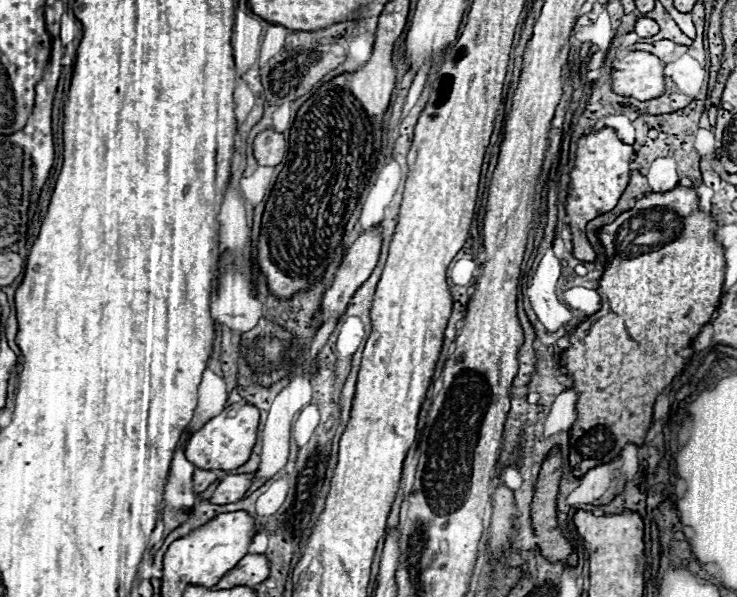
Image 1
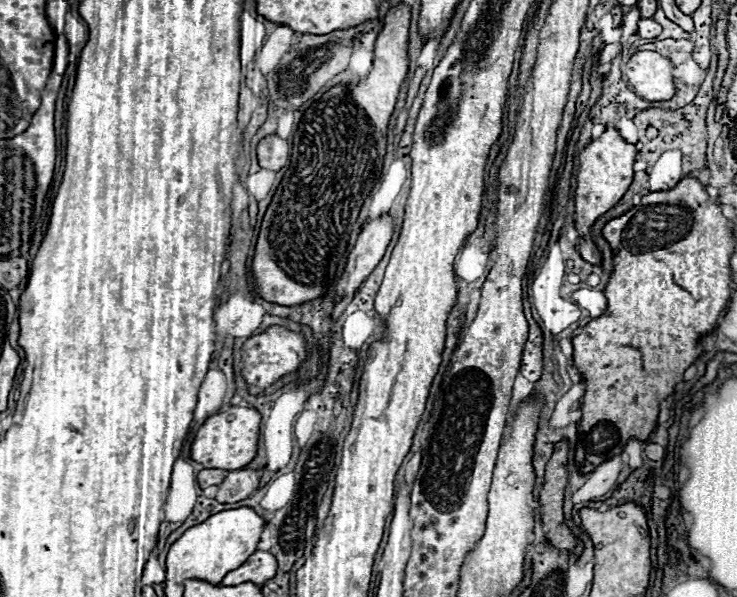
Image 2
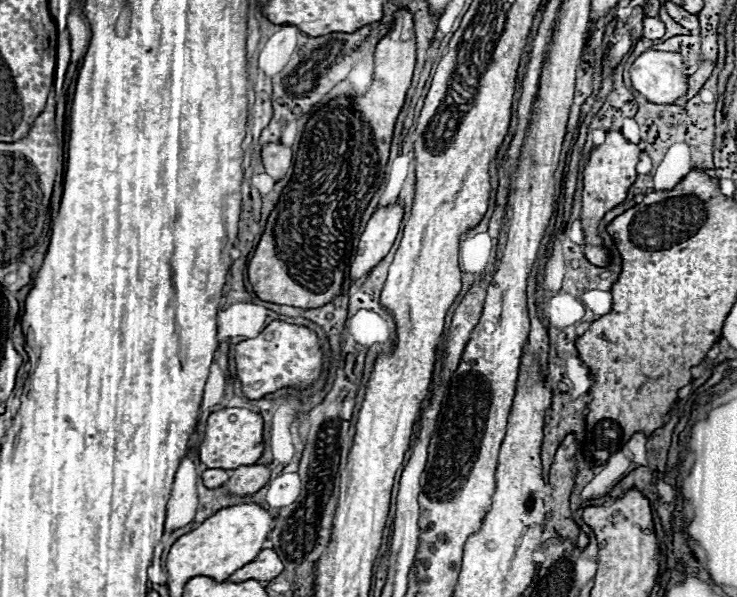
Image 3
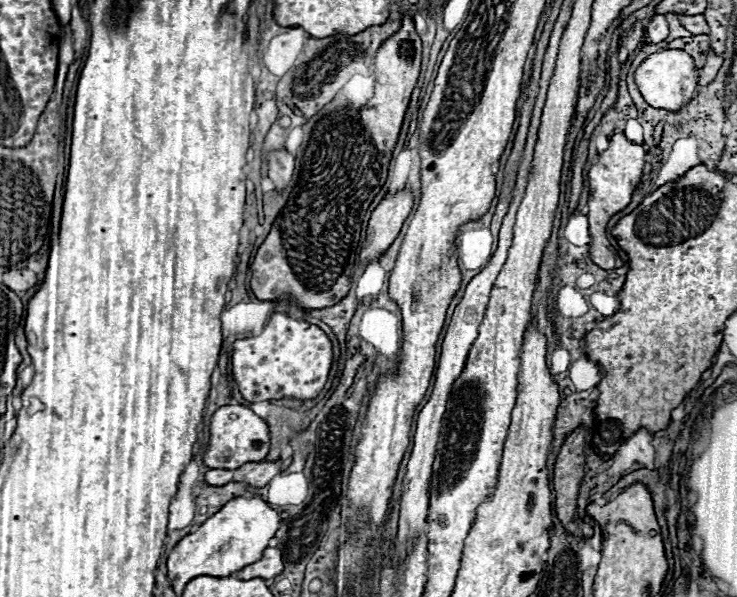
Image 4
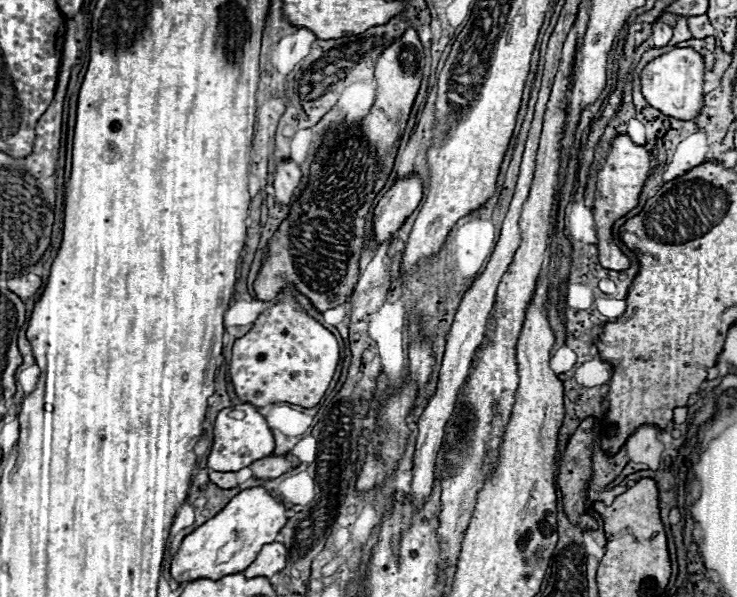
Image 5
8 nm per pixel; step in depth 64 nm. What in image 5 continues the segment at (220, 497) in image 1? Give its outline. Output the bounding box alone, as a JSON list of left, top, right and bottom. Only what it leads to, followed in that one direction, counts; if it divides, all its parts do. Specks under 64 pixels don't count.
[252,456,294,480]

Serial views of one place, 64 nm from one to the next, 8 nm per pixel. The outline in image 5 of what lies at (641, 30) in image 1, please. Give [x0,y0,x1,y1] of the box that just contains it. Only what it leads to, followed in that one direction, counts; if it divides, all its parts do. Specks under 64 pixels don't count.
[652,24,672,48]

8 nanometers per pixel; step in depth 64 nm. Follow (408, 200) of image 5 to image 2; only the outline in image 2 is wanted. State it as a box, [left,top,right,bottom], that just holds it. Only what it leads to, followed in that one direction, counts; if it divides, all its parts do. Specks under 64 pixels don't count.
[336,214,394,300]

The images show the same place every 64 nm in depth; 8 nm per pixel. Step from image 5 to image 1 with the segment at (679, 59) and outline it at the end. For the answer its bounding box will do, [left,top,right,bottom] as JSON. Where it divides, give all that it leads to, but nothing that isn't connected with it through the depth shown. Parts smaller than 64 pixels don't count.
[612,50,666,100]

